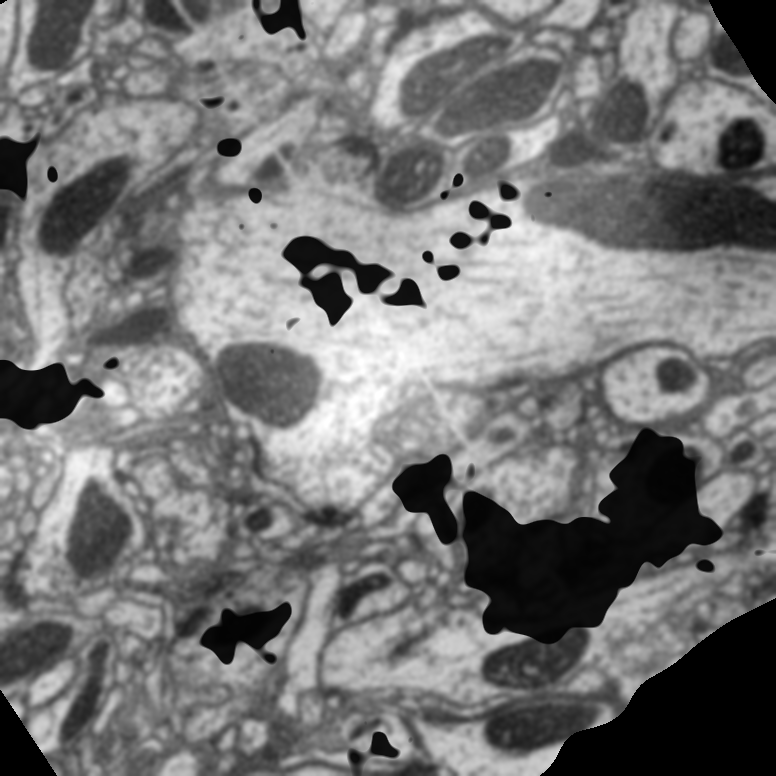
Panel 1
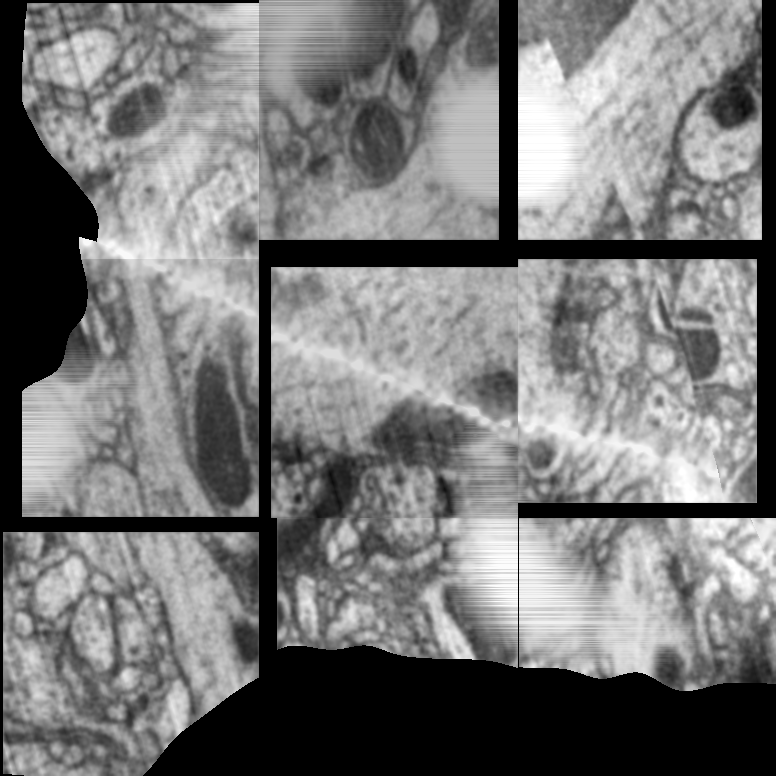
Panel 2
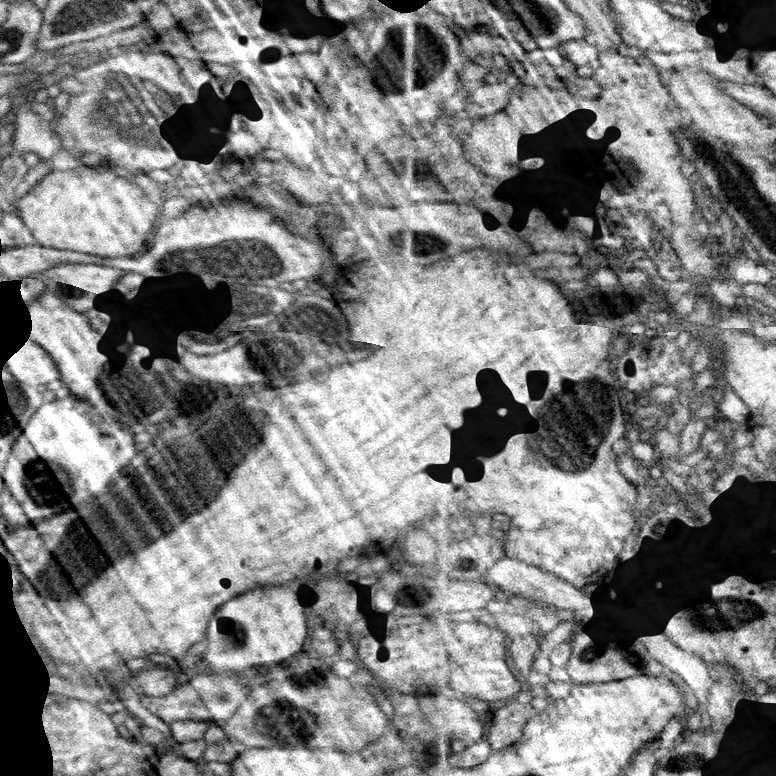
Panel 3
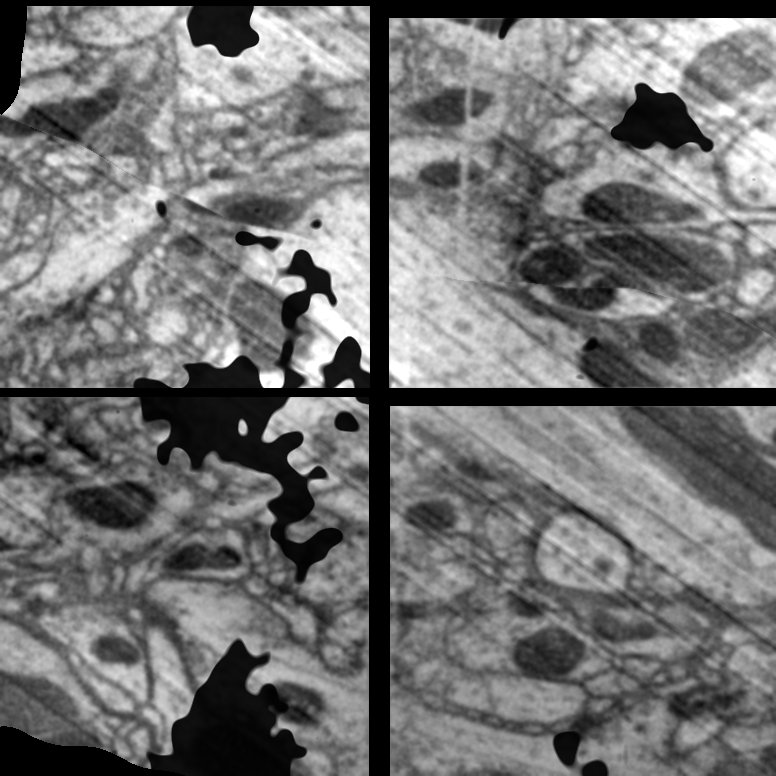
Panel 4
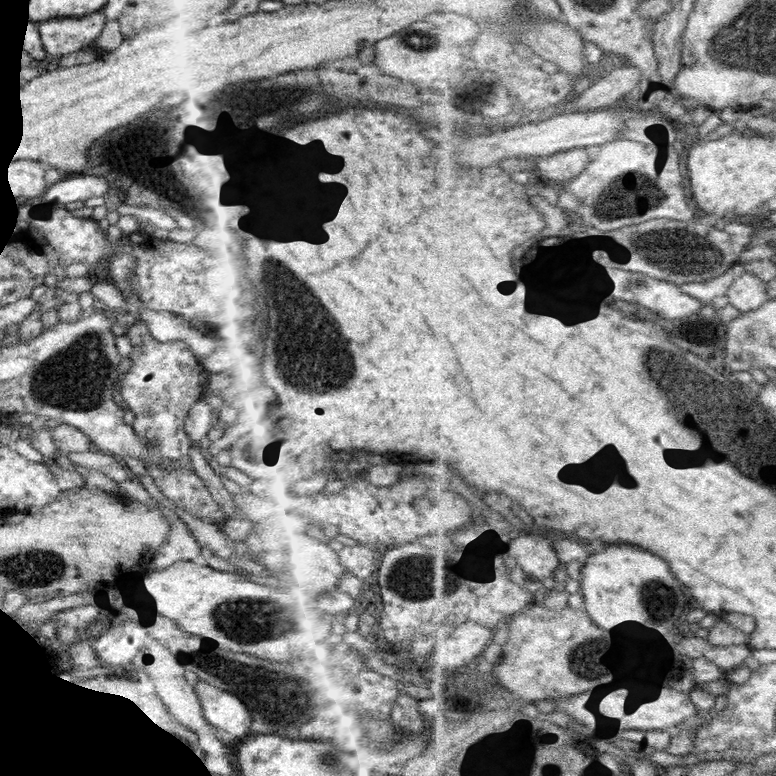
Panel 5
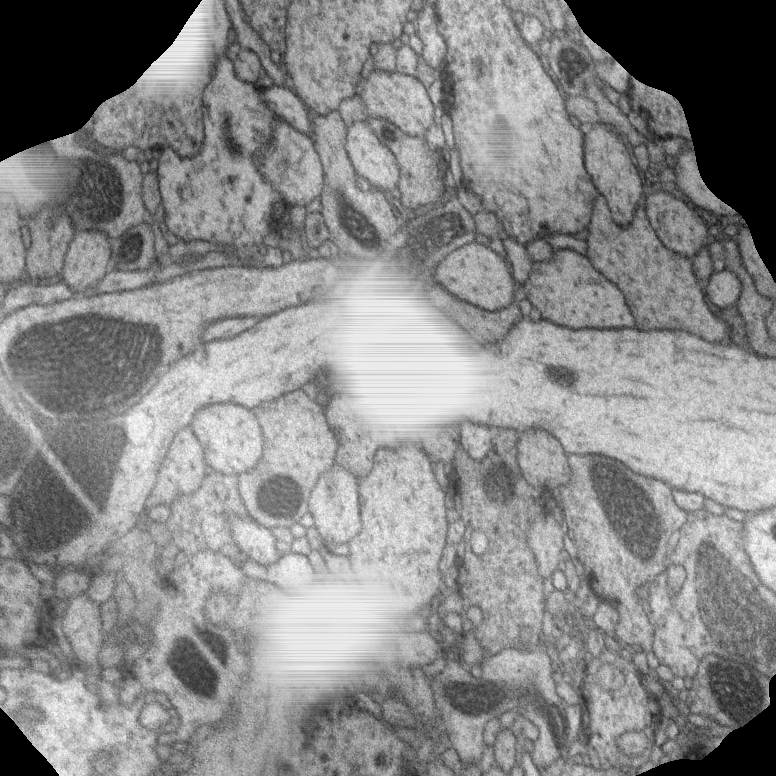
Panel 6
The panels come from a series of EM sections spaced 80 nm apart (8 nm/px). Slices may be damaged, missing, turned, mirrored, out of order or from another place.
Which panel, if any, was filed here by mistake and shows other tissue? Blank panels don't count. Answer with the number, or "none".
6

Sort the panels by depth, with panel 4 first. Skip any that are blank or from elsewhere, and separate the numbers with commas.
4, 3, 1, 2, 5

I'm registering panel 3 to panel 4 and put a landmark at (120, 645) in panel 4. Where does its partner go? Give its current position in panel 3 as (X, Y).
(690, 754)

